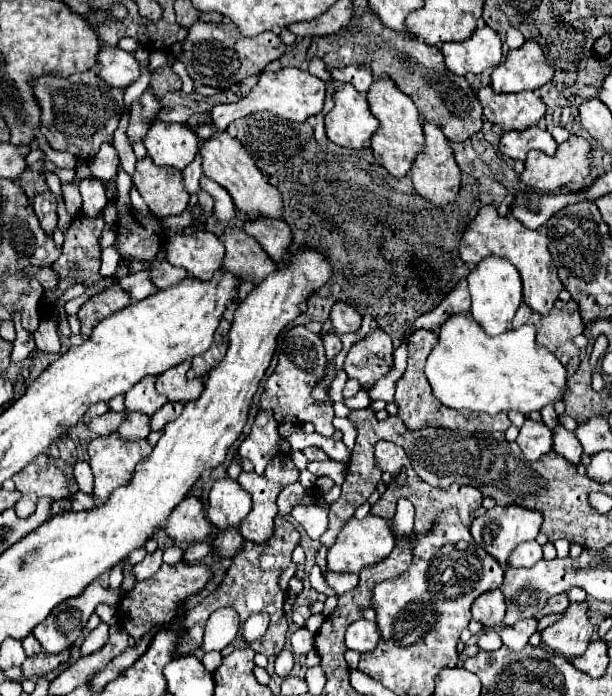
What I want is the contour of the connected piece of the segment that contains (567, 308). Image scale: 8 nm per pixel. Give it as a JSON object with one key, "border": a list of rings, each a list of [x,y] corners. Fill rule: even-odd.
{"border":[[[557,300],[553,310],[547,316],[537,316],[529,306],[521,306],[513,318],[513,326],[533,324],[537,328],[537,346],[551,350],[563,364],[573,356],[579,356],[579,348],[573,344],[573,338],[585,330],[579,314],[577,302]]]}

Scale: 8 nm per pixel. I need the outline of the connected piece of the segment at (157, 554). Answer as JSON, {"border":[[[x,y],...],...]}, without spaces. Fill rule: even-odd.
{"border":[[[155,550],[153,554],[147,554],[147,558],[145,558],[141,564],[135,564],[135,566],[133,566],[133,572],[135,572],[137,580],[147,580],[147,578],[151,578],[153,574],[157,574],[157,570],[159,570],[161,564],[163,564],[161,556],[163,556],[163,550]]]}

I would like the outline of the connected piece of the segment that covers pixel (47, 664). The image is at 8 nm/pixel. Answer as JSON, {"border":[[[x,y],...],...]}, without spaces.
{"border":[[[65,650],[65,654],[57,654],[57,656],[41,652],[33,658],[27,658],[21,668],[25,672],[25,678],[41,678],[41,676],[53,672],[55,668],[59,668],[61,664],[65,664],[69,658],[71,658],[69,650]]]}

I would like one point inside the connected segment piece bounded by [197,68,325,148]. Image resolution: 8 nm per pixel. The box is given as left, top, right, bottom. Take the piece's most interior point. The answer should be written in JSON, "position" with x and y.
{"position":[294,94]}

